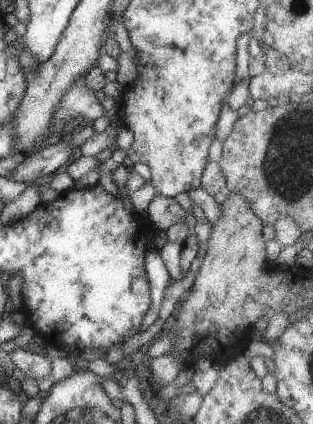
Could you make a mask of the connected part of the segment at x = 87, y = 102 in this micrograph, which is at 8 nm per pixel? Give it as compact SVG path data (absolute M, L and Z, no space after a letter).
M84 76L79 77L69 90L65 91L62 99L51 117L50 134L53 131L60 131L62 126L73 117L81 115L86 123L91 123L96 118L106 114L101 103L84 85Z

